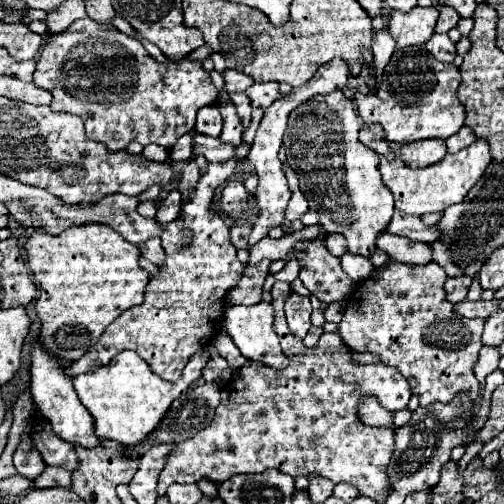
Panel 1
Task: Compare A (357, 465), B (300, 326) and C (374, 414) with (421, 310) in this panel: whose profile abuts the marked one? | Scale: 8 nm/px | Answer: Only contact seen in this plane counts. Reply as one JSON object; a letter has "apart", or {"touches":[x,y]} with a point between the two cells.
{"A":{"touches":[400,374]},"B":"apart","C":"apart"}

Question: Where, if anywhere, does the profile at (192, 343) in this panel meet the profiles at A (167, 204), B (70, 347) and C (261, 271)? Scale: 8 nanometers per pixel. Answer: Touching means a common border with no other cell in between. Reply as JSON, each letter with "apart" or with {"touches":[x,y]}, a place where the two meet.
{"A":{"touches":[179,216]},"B":{"touches":[111,323]},"C":{"touches":[236,283]}}

